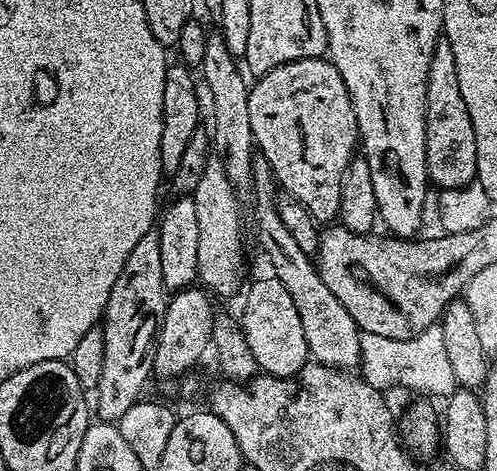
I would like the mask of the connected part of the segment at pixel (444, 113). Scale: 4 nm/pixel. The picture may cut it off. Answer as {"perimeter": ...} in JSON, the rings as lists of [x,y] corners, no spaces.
{"perimeter":[[[440,38],[437,46],[433,50],[433,58],[429,62],[429,80],[427,82],[427,141],[425,142],[425,158],[427,159],[427,179],[432,185],[436,184],[436,189],[444,188],[465,188],[475,180],[477,170],[477,142],[475,141],[475,131],[473,122],[469,118],[469,110],[465,110],[465,98],[461,98],[461,85],[457,82],[457,61],[453,59],[453,46],[445,38]]]}

